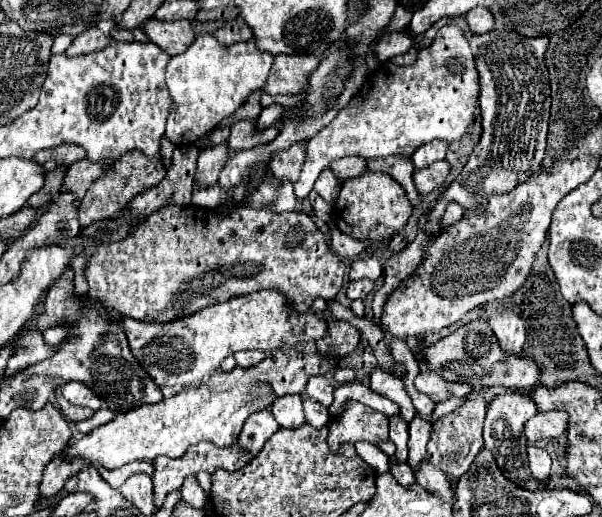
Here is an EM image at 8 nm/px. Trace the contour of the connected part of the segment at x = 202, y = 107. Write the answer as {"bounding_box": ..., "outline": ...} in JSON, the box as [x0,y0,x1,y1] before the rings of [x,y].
{"bounding_box":[167,33,273,147],"outline":[[[211,33],[197,35],[189,49],[171,57],[167,65],[167,89],[171,95],[167,139],[177,147],[193,145],[199,137],[213,131],[225,117],[233,115],[253,91],[265,87],[271,65],[273,55],[261,53],[255,39],[225,47]]]}

